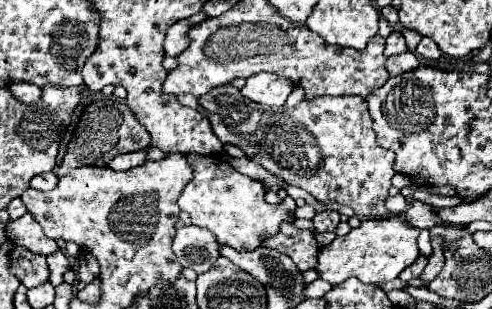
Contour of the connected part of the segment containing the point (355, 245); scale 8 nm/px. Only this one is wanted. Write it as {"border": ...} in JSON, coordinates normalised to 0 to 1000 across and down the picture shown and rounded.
{"border":[[[813,696],[785,709],[744,709],[728,741],[715,741],[707,761],[683,767],[671,793],[654,799],[642,871],[650,896],[675,922],[703,909],[707,896],[724,896],[756,922],[797,909],[850,838],[854,825],[846,793],[850,761],[854,748]]]}

